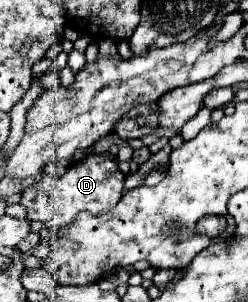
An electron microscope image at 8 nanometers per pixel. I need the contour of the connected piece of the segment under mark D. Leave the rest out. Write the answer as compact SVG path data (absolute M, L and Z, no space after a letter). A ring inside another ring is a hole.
M86 155L74 167L70 167L62 177L46 175L40 183L34 183L22 191L22 205L26 207L26 218L29 221L54 221L56 227L68 225L74 215L80 211L100 213L112 209L120 197L124 187L124 175L118 171L118 161L112 155ZM30 189L30 191L28 191Z

